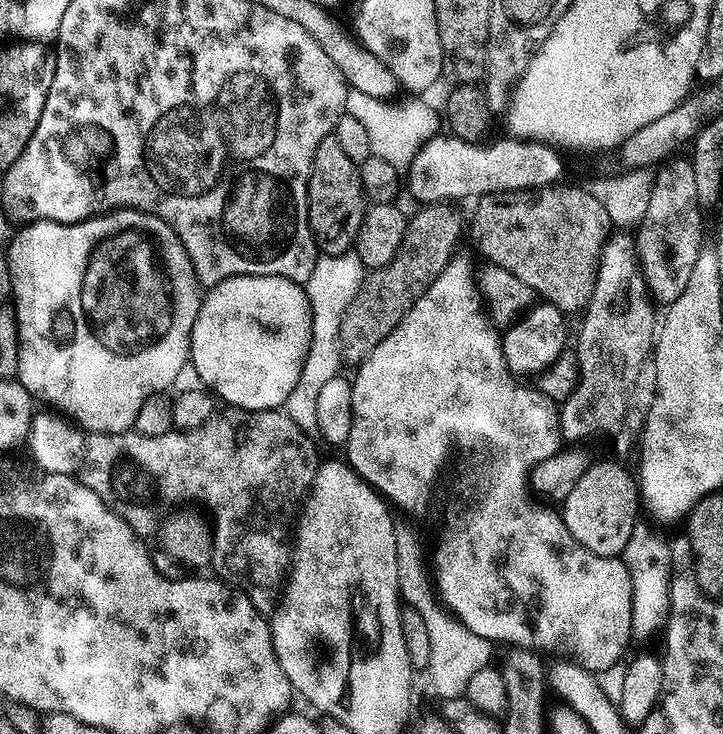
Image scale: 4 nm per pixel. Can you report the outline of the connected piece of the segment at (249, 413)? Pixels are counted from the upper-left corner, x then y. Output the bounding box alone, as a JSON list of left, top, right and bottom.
[78,406,322,614]

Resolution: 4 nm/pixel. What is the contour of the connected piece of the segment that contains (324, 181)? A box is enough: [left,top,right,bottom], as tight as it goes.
[308,134,366,255]

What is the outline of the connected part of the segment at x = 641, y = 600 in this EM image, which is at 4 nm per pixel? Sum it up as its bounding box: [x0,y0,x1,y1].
[622,526,672,640]

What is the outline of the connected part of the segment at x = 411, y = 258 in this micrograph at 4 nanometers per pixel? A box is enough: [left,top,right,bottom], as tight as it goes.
[339,202,460,366]

